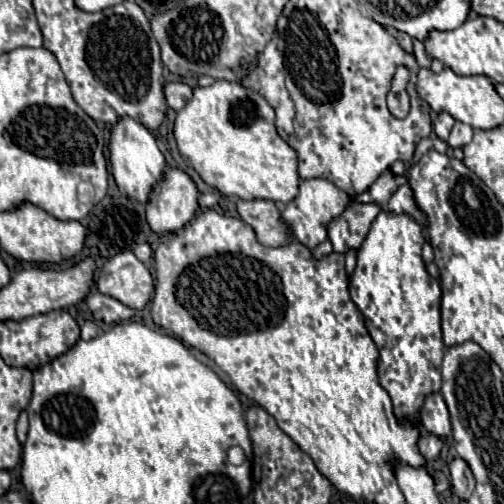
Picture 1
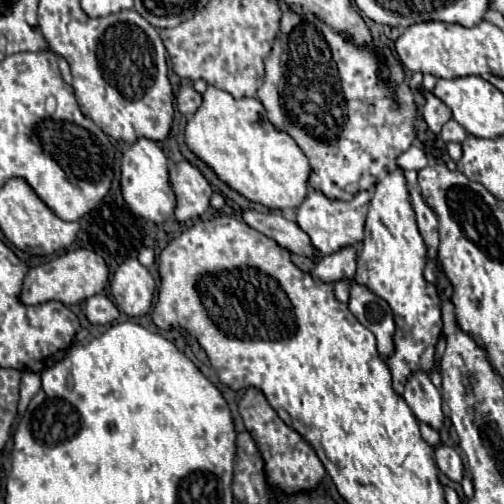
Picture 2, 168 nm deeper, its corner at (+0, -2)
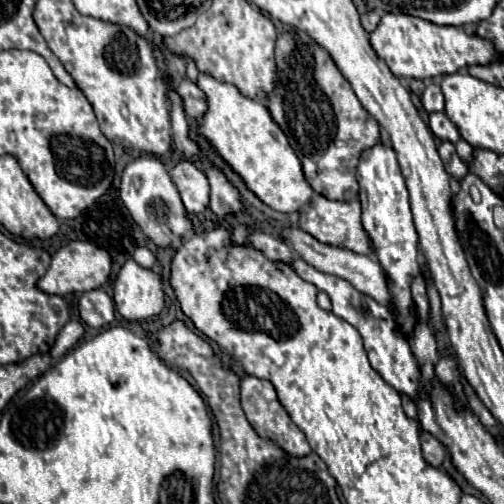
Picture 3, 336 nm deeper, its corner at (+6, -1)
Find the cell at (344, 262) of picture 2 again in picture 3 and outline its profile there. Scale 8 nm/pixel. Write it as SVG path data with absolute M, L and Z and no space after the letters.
M295 259L293 263L293 269L297 271L297 275L305 281L309 281L311 285L315 285L319 291L327 293L329 299L331 299L331 305L333 305L333 313L341 319L345 319L347 323L351 323L361 339L363 339L363 345L365 345L365 351L367 351L367 357L369 357L369 363L373 369L377 369L381 373L381 377L391 385L395 387L397 391L401 393L407 393L411 399L417 397L417 383L419 383L419 367L417 367L417 359L415 355L411 353L411 347L407 343L405 337L401 337L397 331L395 331L395 319L393 319L393 313L373 301L371 297L359 293L349 281L341 279L341 277L335 277L335 275L327 275L327 273L321 273L317 269L311 269L311 265L307 261L301 261L301 259Z

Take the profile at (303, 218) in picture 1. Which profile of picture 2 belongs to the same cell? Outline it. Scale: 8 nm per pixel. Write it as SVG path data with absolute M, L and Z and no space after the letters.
M309 190L303 204L297 208L297 224L311 238L311 244L319 254L337 252L349 244L361 244L363 240L363 222L367 218L367 202L371 200L369 192L359 192L351 202L331 200L317 190Z

